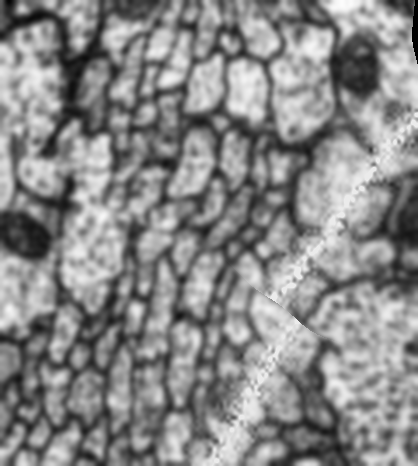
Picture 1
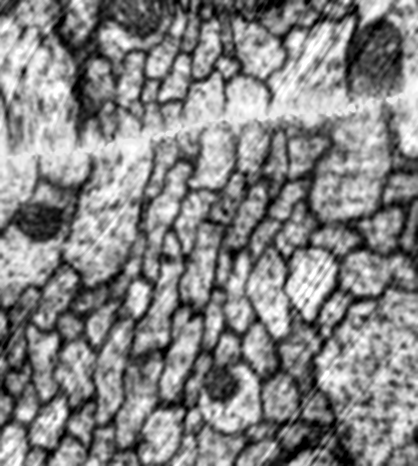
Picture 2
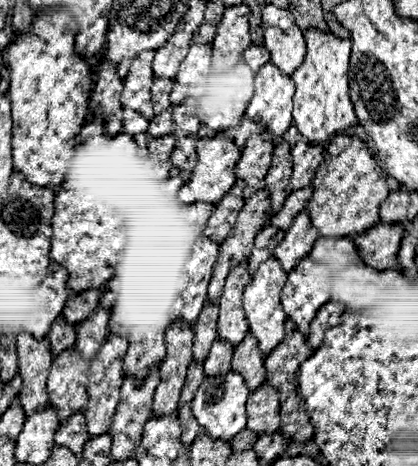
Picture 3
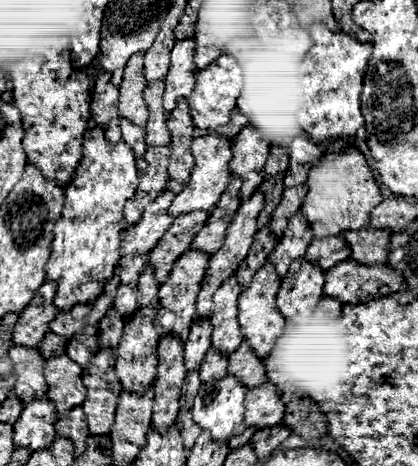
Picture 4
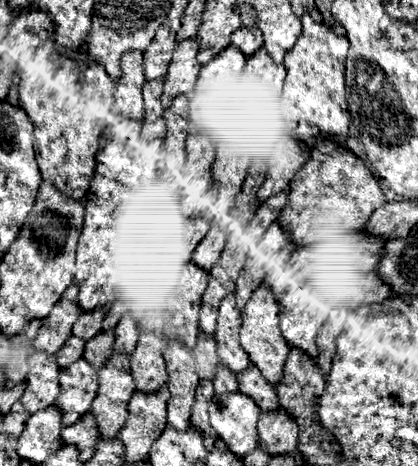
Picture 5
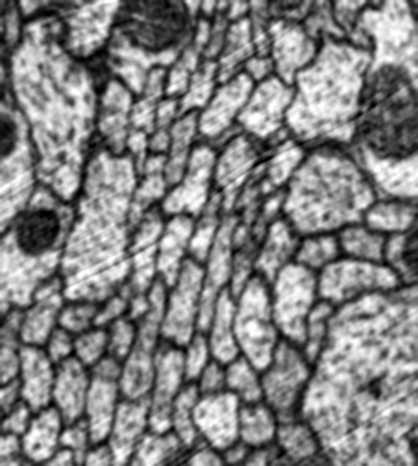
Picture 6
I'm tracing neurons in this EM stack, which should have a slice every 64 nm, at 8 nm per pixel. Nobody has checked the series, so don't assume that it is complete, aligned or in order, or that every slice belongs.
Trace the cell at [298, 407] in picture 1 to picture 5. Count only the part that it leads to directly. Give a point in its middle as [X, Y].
[278, 435]

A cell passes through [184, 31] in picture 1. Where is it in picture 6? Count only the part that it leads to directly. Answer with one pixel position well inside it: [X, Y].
[202, 88]

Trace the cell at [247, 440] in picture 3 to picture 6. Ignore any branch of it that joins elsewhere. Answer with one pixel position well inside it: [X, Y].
[237, 453]

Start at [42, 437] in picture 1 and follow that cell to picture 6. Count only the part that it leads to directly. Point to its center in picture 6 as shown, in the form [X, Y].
[17, 422]

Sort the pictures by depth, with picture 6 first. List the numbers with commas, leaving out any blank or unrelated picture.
6, 5, 4, 3, 2, 1

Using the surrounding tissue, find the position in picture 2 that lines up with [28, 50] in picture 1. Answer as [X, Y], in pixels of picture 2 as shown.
[28, 19]

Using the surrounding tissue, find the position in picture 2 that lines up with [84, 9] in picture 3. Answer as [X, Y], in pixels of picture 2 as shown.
[68, 0]

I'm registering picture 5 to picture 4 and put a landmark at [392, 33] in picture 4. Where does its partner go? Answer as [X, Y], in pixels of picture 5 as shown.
[362, 27]

